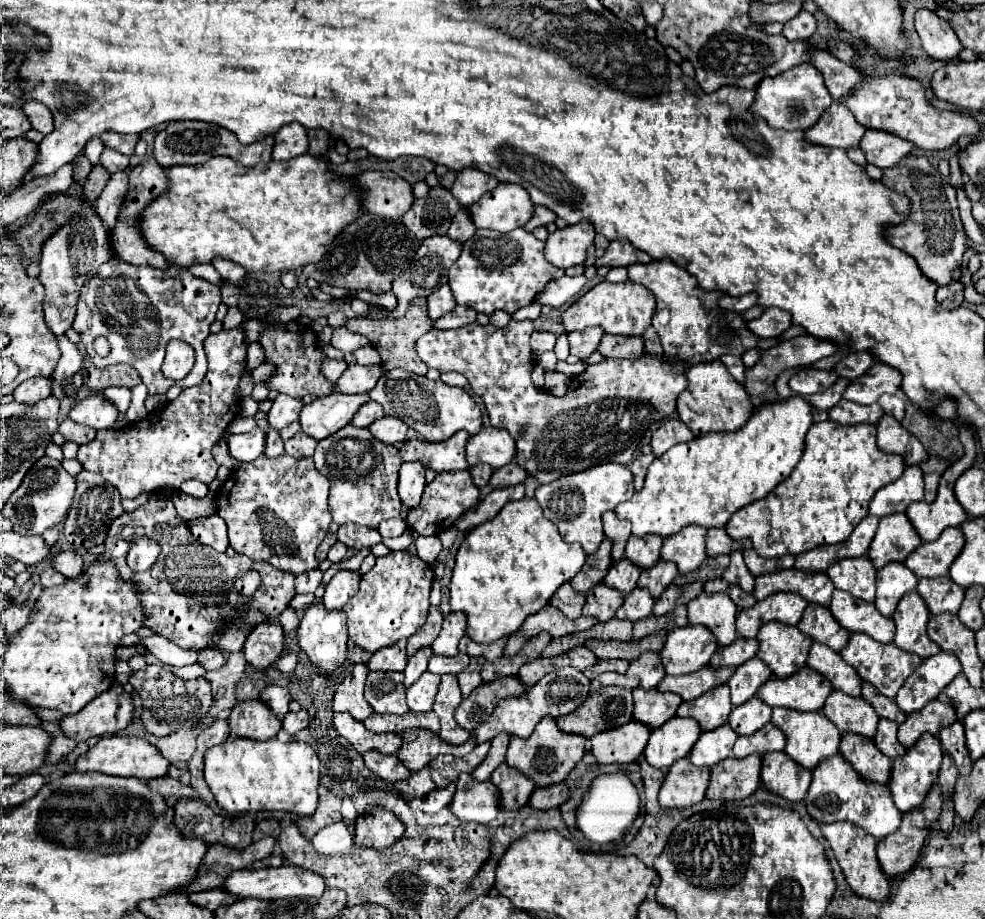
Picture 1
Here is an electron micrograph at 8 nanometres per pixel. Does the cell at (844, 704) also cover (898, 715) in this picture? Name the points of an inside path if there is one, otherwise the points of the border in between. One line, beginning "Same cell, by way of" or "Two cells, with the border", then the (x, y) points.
Two cells, with the border (861, 696), (873, 705), (873, 708), (875, 708), (877, 714), (880, 717)

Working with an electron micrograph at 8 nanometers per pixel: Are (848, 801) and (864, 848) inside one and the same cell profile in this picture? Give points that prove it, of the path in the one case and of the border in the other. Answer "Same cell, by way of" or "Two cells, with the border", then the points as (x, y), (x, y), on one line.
Two cells, with the border (820, 823), (849, 821), (850, 823), (856, 824), (858, 827), (864, 828), (869, 834), (871, 834), (871, 836), (874, 836), (878, 839)

